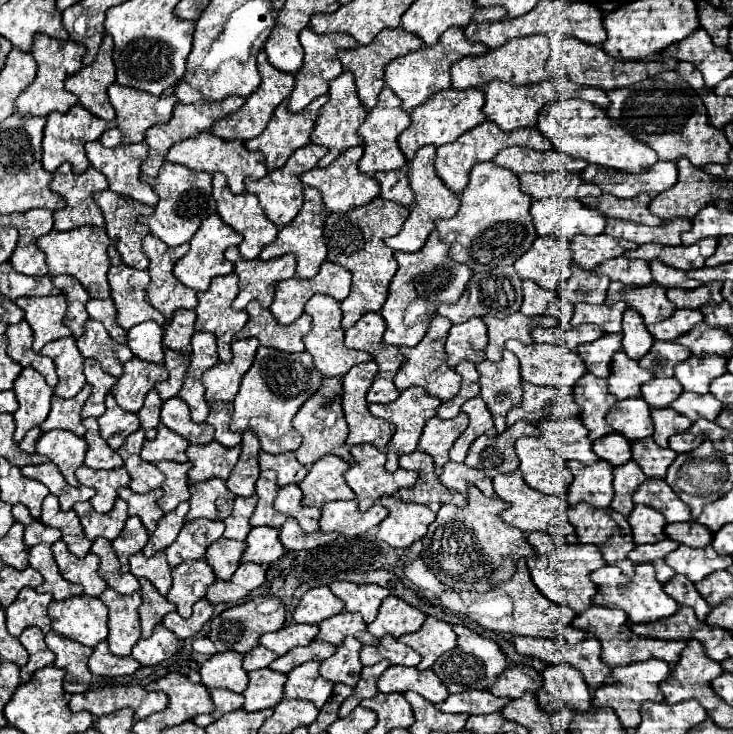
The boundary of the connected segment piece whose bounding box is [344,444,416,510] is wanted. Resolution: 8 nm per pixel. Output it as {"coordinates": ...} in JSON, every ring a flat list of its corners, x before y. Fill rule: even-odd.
{"coordinates":[[372,444,350,446,350,454,354,456,354,466,344,472,344,478,356,492,360,510,368,510,380,496,412,488,416,482,414,470,386,472,386,454]]}

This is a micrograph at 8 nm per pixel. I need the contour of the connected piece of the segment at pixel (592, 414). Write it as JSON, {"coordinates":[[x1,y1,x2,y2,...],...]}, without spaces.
{"coordinates":[[586,374,574,388,576,402,584,408,582,422,590,430,590,440,606,436,612,428,606,424,606,414,616,402,614,396,608,392,608,380,596,378,594,374]]}

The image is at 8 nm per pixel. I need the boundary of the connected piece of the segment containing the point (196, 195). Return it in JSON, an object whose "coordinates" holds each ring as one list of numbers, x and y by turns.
{"coordinates":[[164,162,156,178,142,176,142,180,148,182,160,196,154,214,146,218,146,224,150,228,150,234,160,238,166,246,180,246,184,242,190,242,200,222,216,212,216,202,212,198,212,176,206,172,194,172,186,166]]}

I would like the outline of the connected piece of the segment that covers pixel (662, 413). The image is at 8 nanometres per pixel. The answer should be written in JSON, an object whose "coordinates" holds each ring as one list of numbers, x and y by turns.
{"coordinates":[[654,408,652,422,654,422,654,436,652,438,662,448,668,448,670,436,686,432,692,426,692,422,686,416,674,412,672,408]]}

